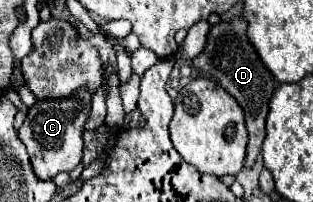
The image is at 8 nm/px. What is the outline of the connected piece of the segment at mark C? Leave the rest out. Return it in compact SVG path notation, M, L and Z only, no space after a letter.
M82 86L70 98L44 98L36 100L36 104L28 108L26 120L20 126L18 136L26 144L32 170L34 174L38 174L38 178L50 180L58 172L70 172L80 164L84 150L82 134L86 130L84 124L88 120L90 106L92 106L92 92L86 90L86 86Z

